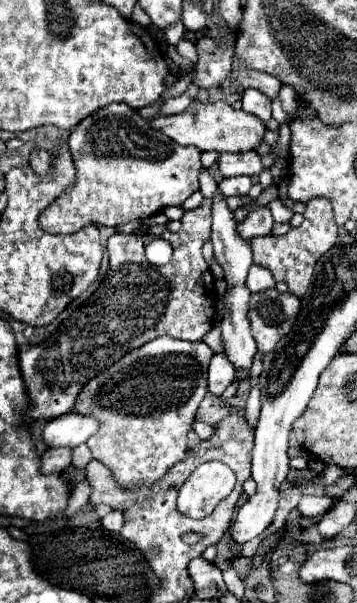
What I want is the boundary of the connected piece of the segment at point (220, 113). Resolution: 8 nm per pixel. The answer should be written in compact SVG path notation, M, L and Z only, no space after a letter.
M224 101L196 103L180 115L166 115L154 119L152 127L164 131L178 145L194 145L200 151L216 151L216 153L254 151L264 141L266 133L266 125L258 117L244 111L234 111Z

